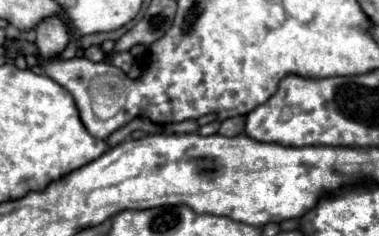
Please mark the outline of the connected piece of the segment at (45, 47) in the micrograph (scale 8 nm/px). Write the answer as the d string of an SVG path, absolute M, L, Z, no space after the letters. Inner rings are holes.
M48 16L36 26L36 46L40 50L42 60L58 56L66 48L66 44L68 32L58 16Z

